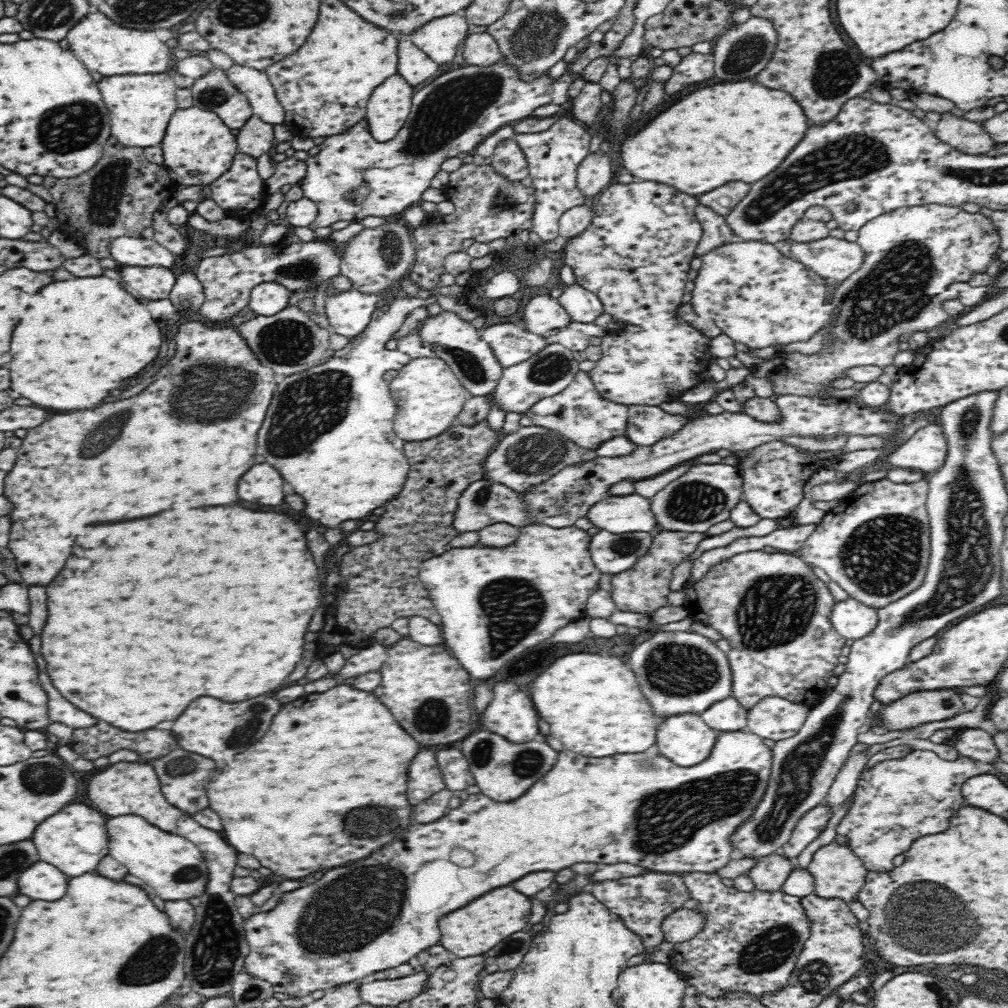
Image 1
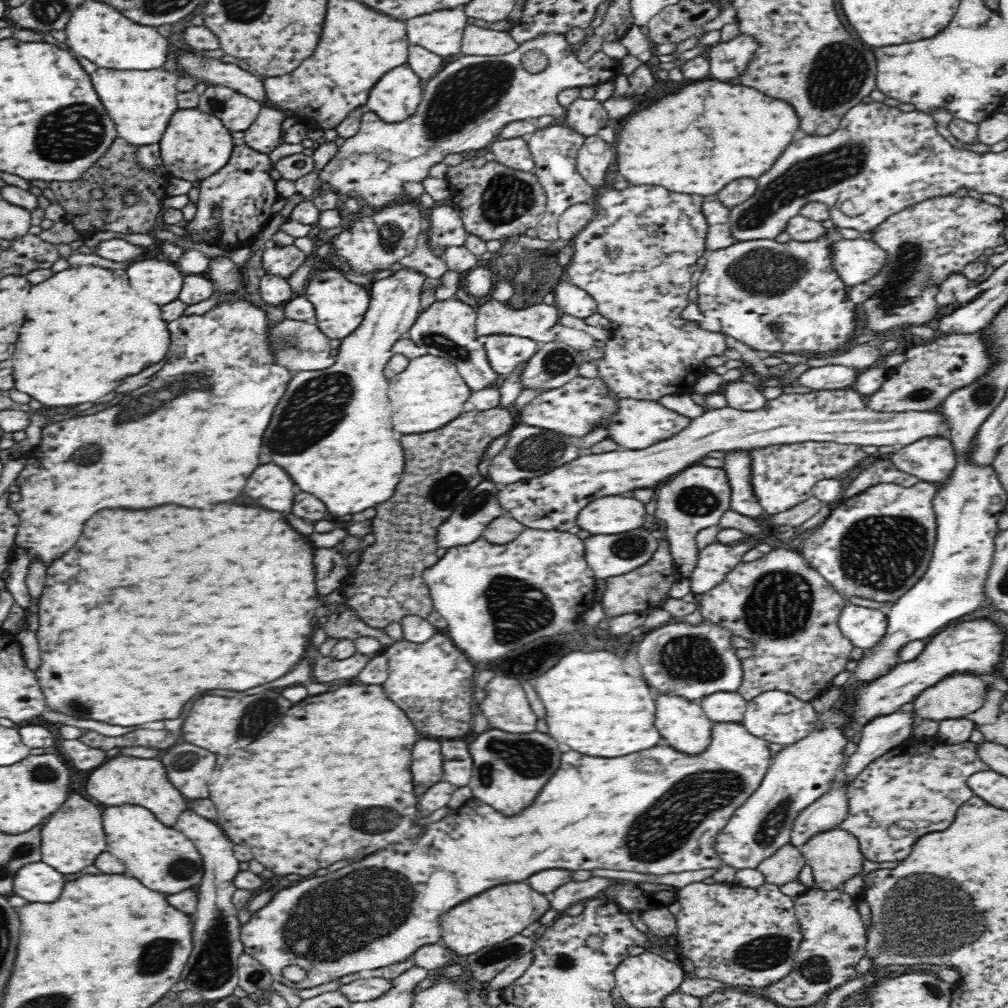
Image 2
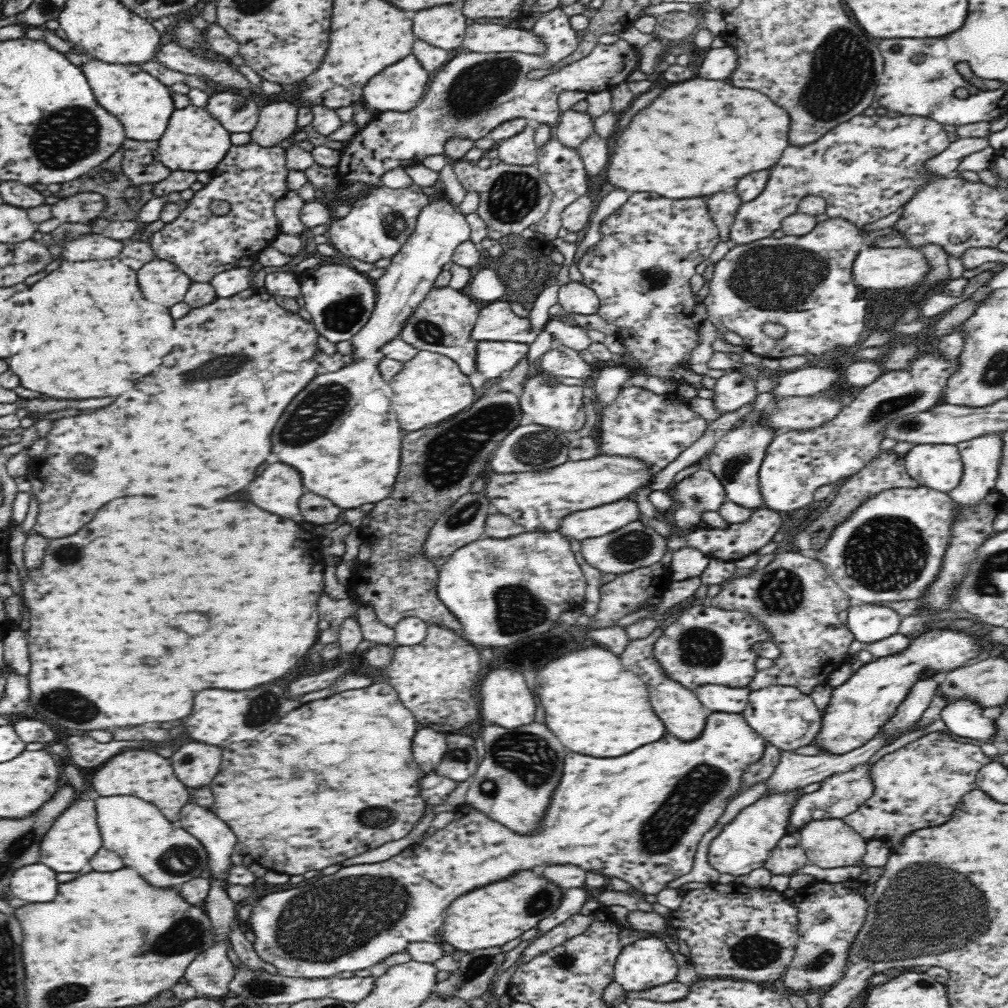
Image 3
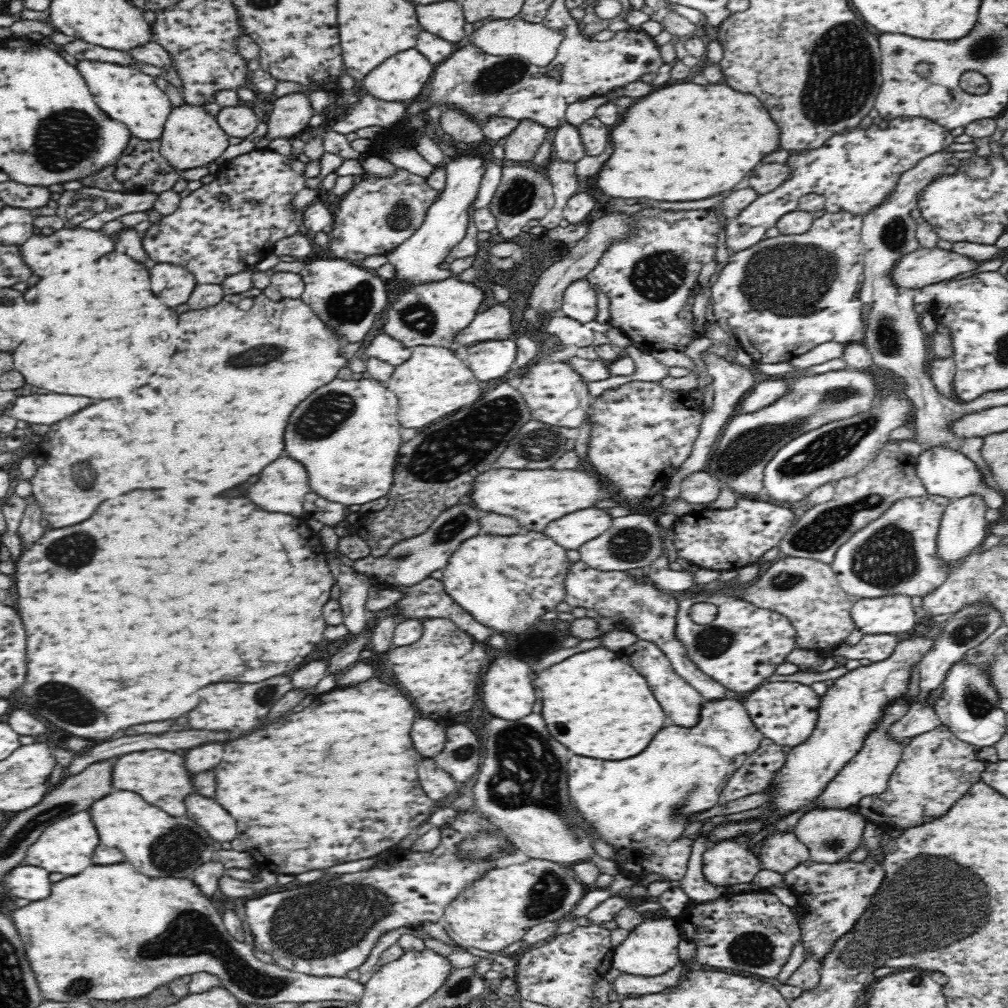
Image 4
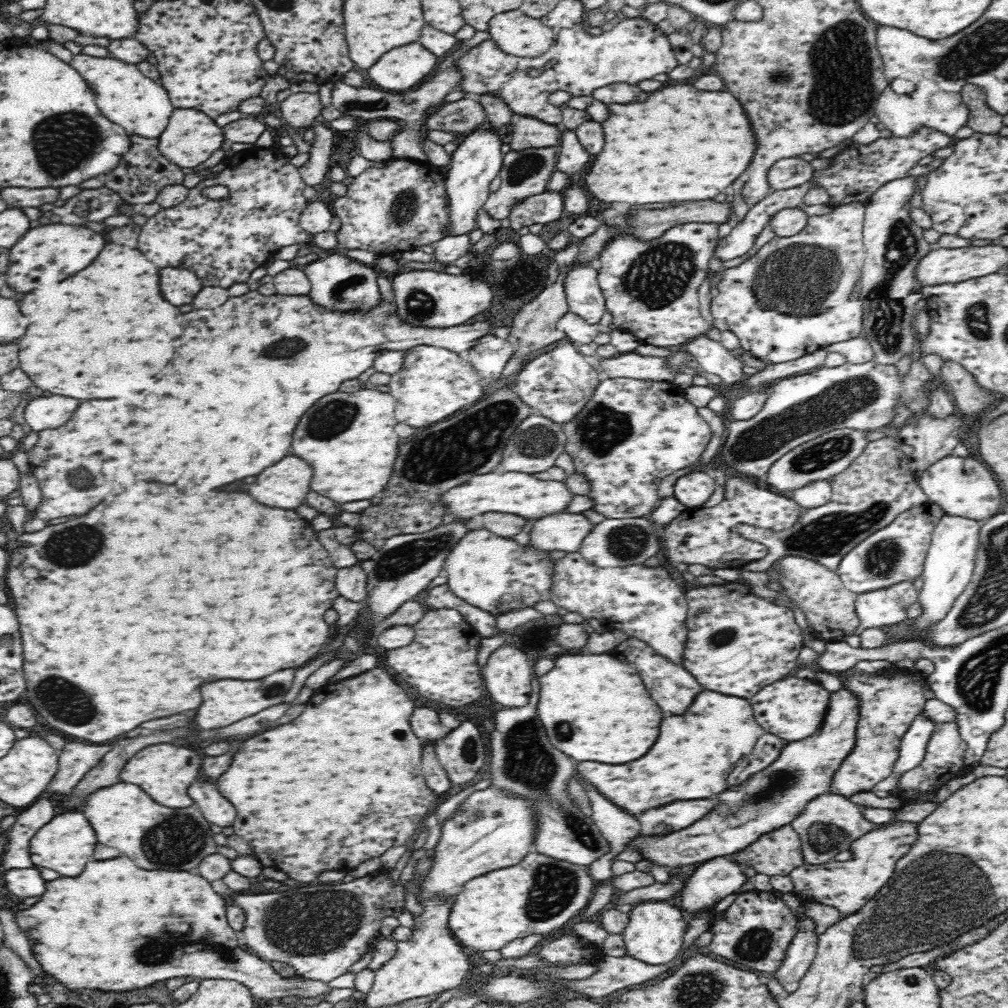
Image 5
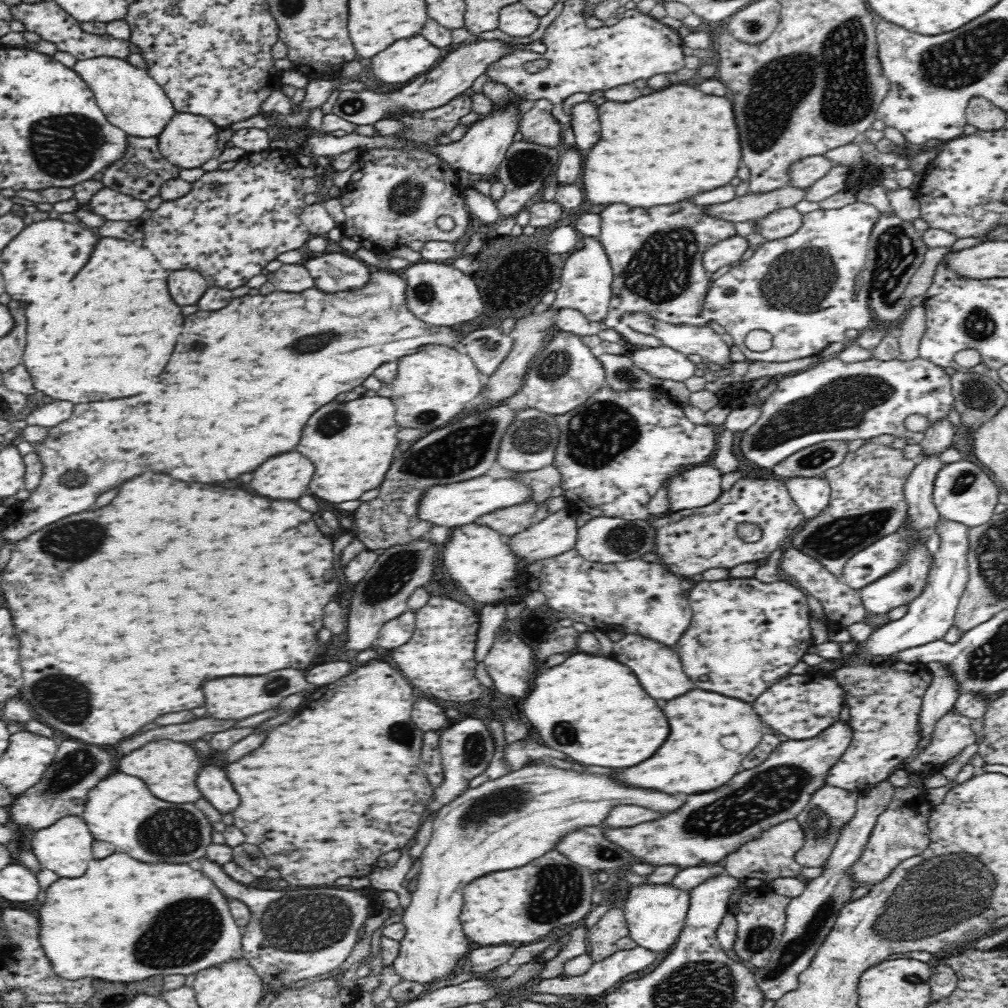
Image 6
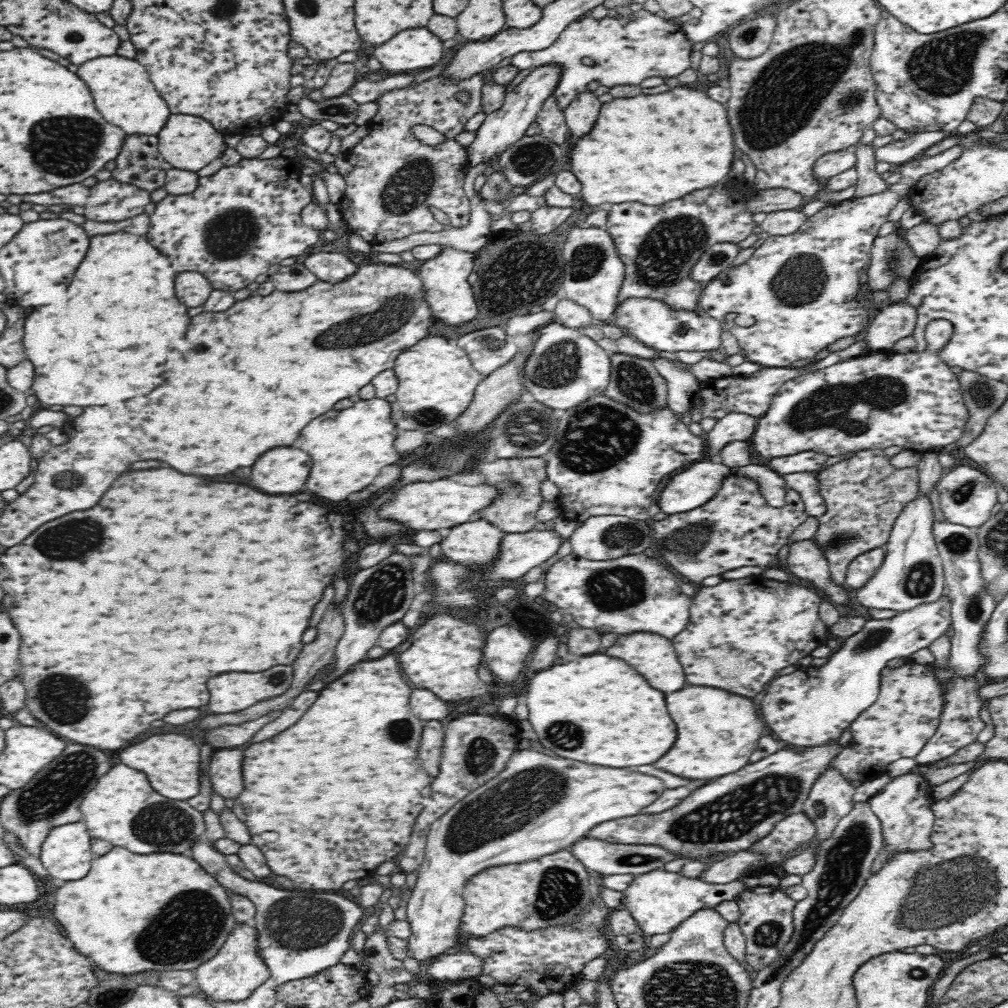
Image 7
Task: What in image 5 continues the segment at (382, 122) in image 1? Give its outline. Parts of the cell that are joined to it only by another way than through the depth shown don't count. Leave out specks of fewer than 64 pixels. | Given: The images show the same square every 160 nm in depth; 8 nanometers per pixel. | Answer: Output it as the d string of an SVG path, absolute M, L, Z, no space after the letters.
M421 42L394 48L368 68L372 82L386 91L400 92L414 89L432 70L436 70L438 57Z

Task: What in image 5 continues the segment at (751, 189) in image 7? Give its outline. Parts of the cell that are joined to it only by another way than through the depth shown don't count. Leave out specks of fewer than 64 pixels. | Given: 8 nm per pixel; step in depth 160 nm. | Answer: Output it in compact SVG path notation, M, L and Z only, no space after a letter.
M610 210L599 219L617 234L603 247L597 261L599 285L606 297L605 306L611 314L612 327L634 335L641 344L654 344L660 348L686 344L713 327L710 320L700 315L698 288L709 273L712 254L719 244L719 224L682 223L666 230L659 238L642 241L628 233L631 223L628 212L620 214Z

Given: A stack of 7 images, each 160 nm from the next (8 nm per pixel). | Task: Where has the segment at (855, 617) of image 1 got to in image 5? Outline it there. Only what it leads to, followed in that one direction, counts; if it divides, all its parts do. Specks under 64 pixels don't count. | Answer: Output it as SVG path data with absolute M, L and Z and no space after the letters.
M912 580L858 593L855 609L860 619L860 626L852 634L858 636L866 628L900 624L902 620L906 620L906 608L914 604L917 598L918 590Z

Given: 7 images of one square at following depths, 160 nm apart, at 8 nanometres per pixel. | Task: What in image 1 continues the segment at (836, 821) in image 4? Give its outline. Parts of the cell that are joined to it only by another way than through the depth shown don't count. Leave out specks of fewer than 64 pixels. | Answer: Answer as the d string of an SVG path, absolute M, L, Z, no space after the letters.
M838 839L818 848L806 869L814 877L814 893L822 898L841 898L848 903L857 898L869 870L848 844L836 841Z

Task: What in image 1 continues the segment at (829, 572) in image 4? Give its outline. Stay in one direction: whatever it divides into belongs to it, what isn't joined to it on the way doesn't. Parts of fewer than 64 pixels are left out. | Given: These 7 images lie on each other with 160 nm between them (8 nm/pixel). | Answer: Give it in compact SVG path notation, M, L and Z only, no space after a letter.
M755 550L740 554L735 554L732 558L722 561L719 565L713 566L709 573L701 581L690 582L684 588L686 598L682 607L687 610L689 617L695 622L702 622L716 628L722 633L724 639L730 642L731 651L727 654L732 669L732 696L740 701L740 704L750 711L756 702L766 696L778 696L789 700L790 702L801 703L810 708L810 706L821 698L821 695L828 686L828 679L835 675L835 668L843 661L841 656L842 648L846 646L844 637L837 633L834 628L830 615L836 602L834 596L830 593L828 585L818 579L812 571L812 566L802 560L798 554L776 551L768 553L762 550Z

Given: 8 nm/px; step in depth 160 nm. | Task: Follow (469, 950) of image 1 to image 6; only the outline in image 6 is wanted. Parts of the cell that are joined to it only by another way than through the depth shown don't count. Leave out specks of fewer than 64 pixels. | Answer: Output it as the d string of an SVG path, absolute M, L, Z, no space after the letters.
M552 850L545 856L529 862L526 866L498 870L498 872L485 874L474 879L464 887L462 892L464 904L460 922L464 934L475 946L504 945L504 942L528 944L542 939L557 929L567 927L573 922L578 923L593 910L592 891L594 884L592 883L592 873L593 871L590 869L566 859L558 850Z

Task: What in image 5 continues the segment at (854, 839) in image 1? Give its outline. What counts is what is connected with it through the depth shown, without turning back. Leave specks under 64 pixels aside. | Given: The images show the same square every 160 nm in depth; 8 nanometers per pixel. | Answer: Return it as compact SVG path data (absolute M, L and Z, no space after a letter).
M936 723L934 736L932 736L932 740L928 742L924 760L916 768L908 770L908 772L904 774L900 779L897 791L903 790L903 794L908 796L906 803L926 802L924 794L936 792L949 780L967 773L966 765L964 765L964 754L966 753L966 750L967 743L962 740L962 733L960 733L960 727L958 727L957 723Z

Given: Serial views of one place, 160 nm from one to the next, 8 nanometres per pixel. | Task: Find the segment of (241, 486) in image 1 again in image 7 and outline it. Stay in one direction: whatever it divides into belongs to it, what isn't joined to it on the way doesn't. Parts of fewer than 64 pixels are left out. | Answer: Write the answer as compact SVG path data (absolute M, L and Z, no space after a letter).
M278 446L264 452L252 466L250 484L268 494L300 492L310 474L310 456L292 446Z

